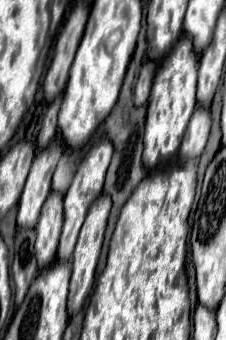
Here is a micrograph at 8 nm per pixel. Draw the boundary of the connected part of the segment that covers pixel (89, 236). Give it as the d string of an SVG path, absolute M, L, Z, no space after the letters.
M100 196L80 230L80 238L74 250L72 260L72 282L70 282L70 296L68 296L68 314L76 314L82 310L84 300L88 298L94 280L96 280L96 266L104 242L104 232L108 224L108 212L110 212L110 196Z

